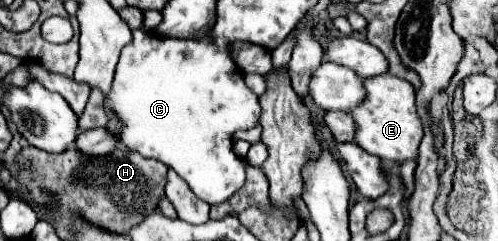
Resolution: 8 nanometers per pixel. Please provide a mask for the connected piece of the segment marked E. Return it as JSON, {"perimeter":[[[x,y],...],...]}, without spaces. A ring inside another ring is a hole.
{"perimeter":[[[382,73],[370,79],[364,79],[364,87],[366,87],[368,97],[364,97],[364,101],[356,105],[356,109],[350,111],[356,123],[354,143],[360,145],[370,155],[380,157],[382,161],[402,163],[406,159],[416,159],[424,129],[416,113],[416,99],[414,99],[412,83],[392,73]]]}

